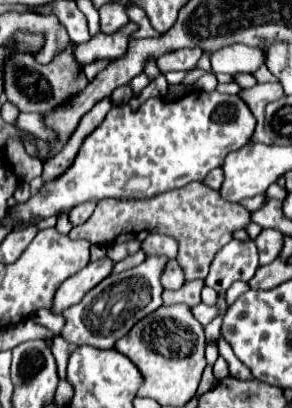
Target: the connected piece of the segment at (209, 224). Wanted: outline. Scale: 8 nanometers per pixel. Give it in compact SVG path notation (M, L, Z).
M193 182L161 196L153 196L149 200L101 200L91 218L85 224L75 226L69 236L73 240L85 238L97 246L123 244L129 238L145 238L149 234L171 236L179 244L177 262L185 272L185 280L195 280L207 278L215 252L223 248L225 242L233 240L235 230L247 228L249 222L251 212L247 208L223 200L219 192L213 192L213 188L205 188L203 182Z

